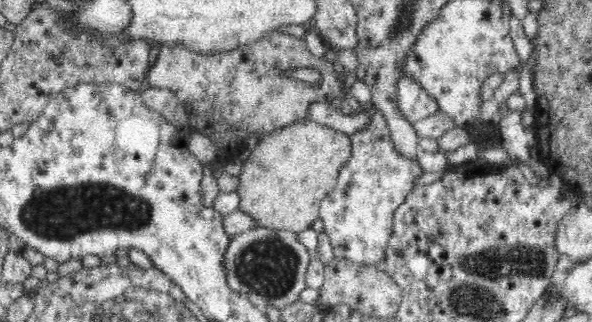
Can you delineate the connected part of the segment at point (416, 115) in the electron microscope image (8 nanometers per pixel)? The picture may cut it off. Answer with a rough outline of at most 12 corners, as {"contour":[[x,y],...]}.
{"contour":[[410,74],[397,83],[400,108],[412,123],[439,110]]}

